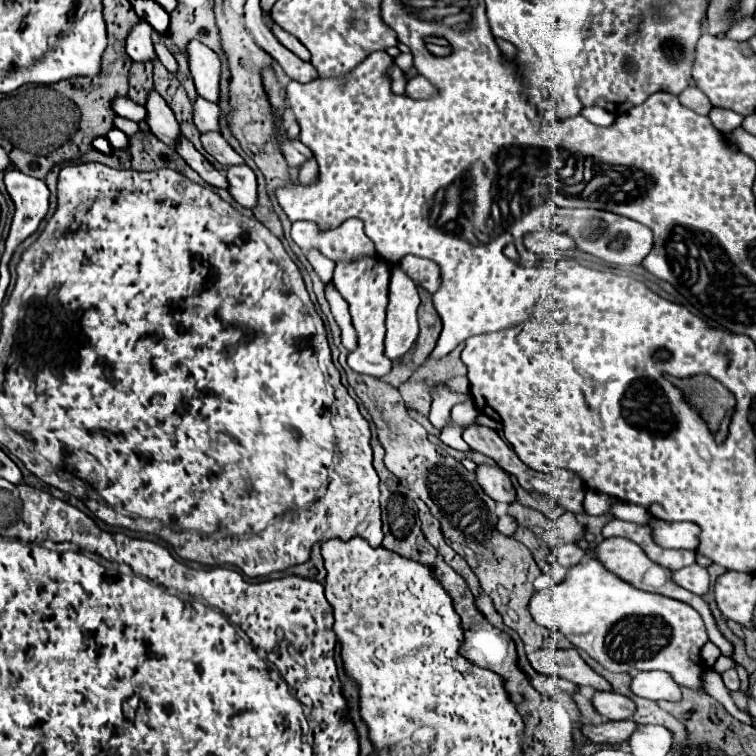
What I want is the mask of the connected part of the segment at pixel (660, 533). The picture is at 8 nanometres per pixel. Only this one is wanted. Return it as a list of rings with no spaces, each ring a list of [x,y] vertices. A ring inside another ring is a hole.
[[[650,517],[648,527],[652,531],[652,539],[664,549],[696,549],[698,547],[698,533],[696,525],[692,523],[668,523]]]

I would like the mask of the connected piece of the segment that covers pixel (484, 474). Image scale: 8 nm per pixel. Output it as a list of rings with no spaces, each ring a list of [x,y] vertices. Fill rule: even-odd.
[[[480,465],[476,469],[476,479],[478,479],[478,485],[484,489],[484,493],[488,493],[488,497],[492,497],[496,503],[514,503],[516,501],[514,485],[504,469]]]

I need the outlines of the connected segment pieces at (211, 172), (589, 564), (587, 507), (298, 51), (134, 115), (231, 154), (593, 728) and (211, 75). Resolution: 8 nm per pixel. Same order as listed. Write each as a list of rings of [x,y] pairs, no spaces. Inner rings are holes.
[[[178,137],[178,143],[176,143],[176,153],[180,153],[180,157],[206,181],[210,183],[212,187],[218,187],[218,189],[228,189],[228,183],[224,181],[224,173],[220,173],[214,165],[210,165],[196,149],[194,145],[186,139],[186,137]]]
[[[592,557],[570,567],[566,577],[554,583],[550,589],[536,591],[528,603],[528,609],[538,625],[544,625],[552,631],[556,629],[572,645],[584,649],[592,659],[596,659],[604,669],[612,673],[666,671],[678,685],[690,689],[702,689],[700,675],[704,671],[704,663],[700,659],[700,649],[708,641],[708,633],[704,629],[702,617],[682,601],[634,589],[614,573],[606,573],[600,561]]]
[[[588,493],[584,495],[584,513],[588,515],[604,515],[610,511],[612,497],[604,497],[604,493]]]
[[[266,21],[266,25],[272,29],[272,33],[274,33],[274,37],[286,47],[286,49],[290,49],[294,55],[298,55],[302,61],[310,61],[310,53],[308,53],[308,49],[296,39],[296,37],[292,37],[290,33],[286,33],[280,25],[276,25],[274,21]]]
[[[116,97],[112,99],[112,109],[116,115],[120,117],[126,117],[126,119],[132,119],[132,121],[144,121],[144,107],[134,103],[132,99],[128,97]]]
[[[202,133],[200,135],[202,147],[206,153],[210,153],[222,167],[228,165],[242,165],[242,157],[224,141],[224,137],[220,133]]]
[[[606,721],[602,725],[582,725],[582,735],[592,743],[616,745],[626,741],[626,735],[636,729],[634,721]]]
[[[190,41],[186,45],[186,57],[194,87],[200,97],[206,101],[218,103],[218,77],[220,77],[220,59],[200,41]]]

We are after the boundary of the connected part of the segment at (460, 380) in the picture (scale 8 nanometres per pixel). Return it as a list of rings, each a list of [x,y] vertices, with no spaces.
[[[452,377],[452,379],[444,381],[444,385],[456,393],[468,393],[468,379],[466,377]]]

